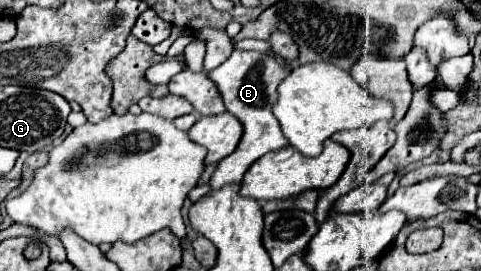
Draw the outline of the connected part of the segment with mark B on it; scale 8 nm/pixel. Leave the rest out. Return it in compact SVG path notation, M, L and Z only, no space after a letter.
M236 49L220 67L216 67L208 73L210 81L214 81L214 85L218 87L220 95L222 95L226 111L232 113L244 127L244 135L242 135L236 151L232 155L228 155L226 159L222 159L210 177L212 193L222 189L224 185L240 183L244 173L256 159L288 145L288 139L282 137L280 123L272 113L272 105L276 101L276 87L286 75L288 75L288 71L282 69L272 57L262 55L258 51L242 51L242 49Z

